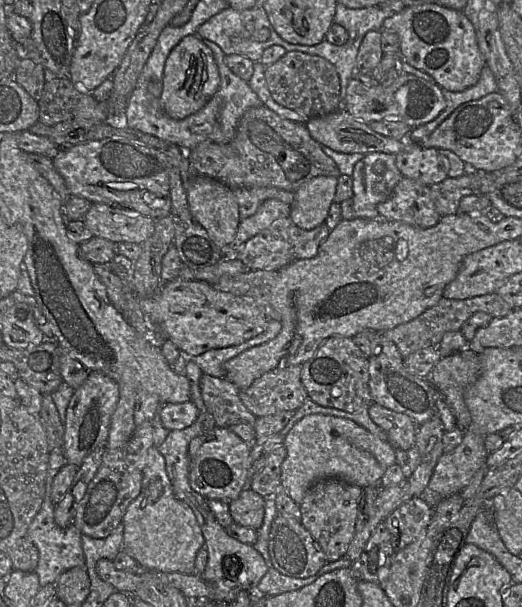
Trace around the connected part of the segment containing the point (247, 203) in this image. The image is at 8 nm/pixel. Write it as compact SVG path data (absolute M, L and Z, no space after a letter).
M239 187L232 189L235 195L239 218L243 220L253 215L260 205L268 199L278 199L289 205L294 200L294 193L275 187Z

